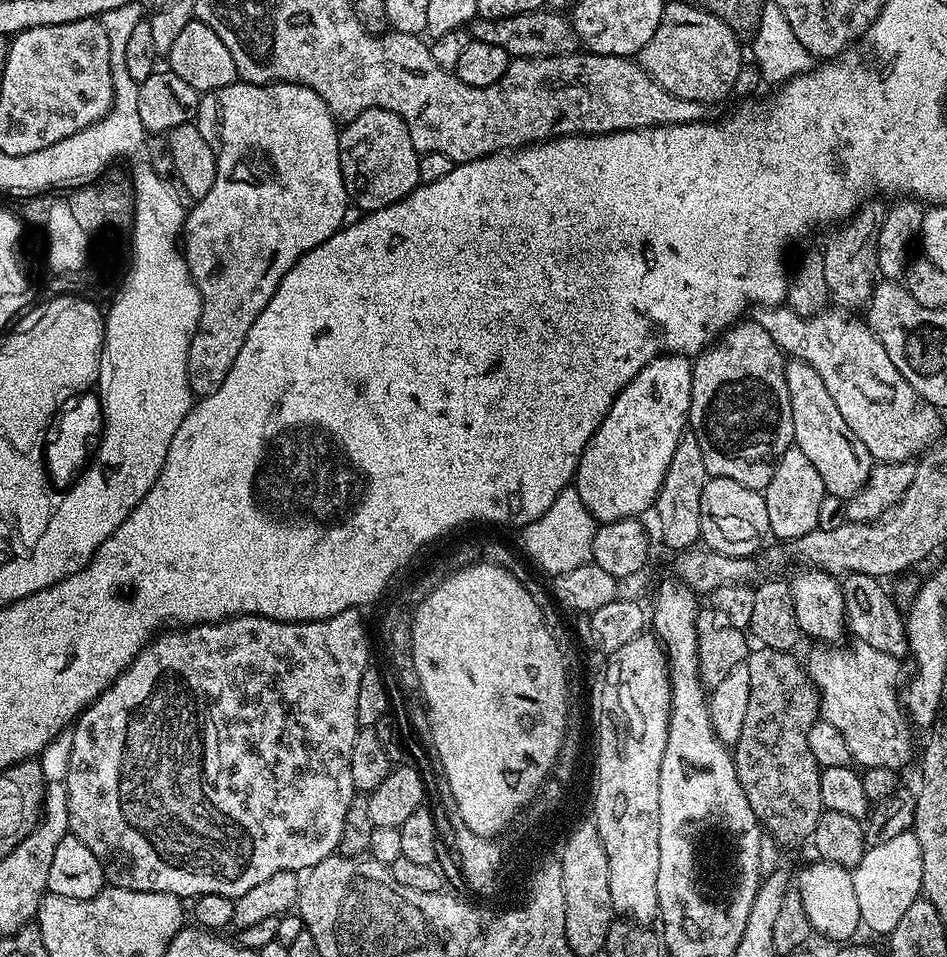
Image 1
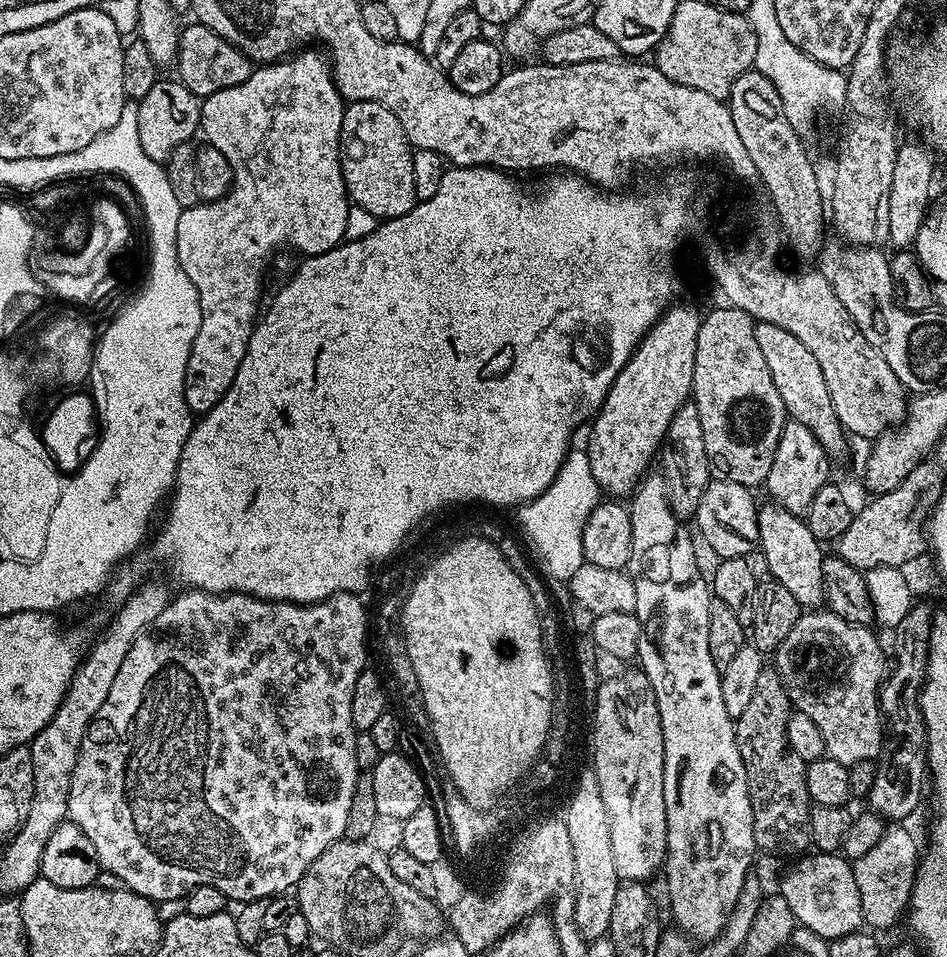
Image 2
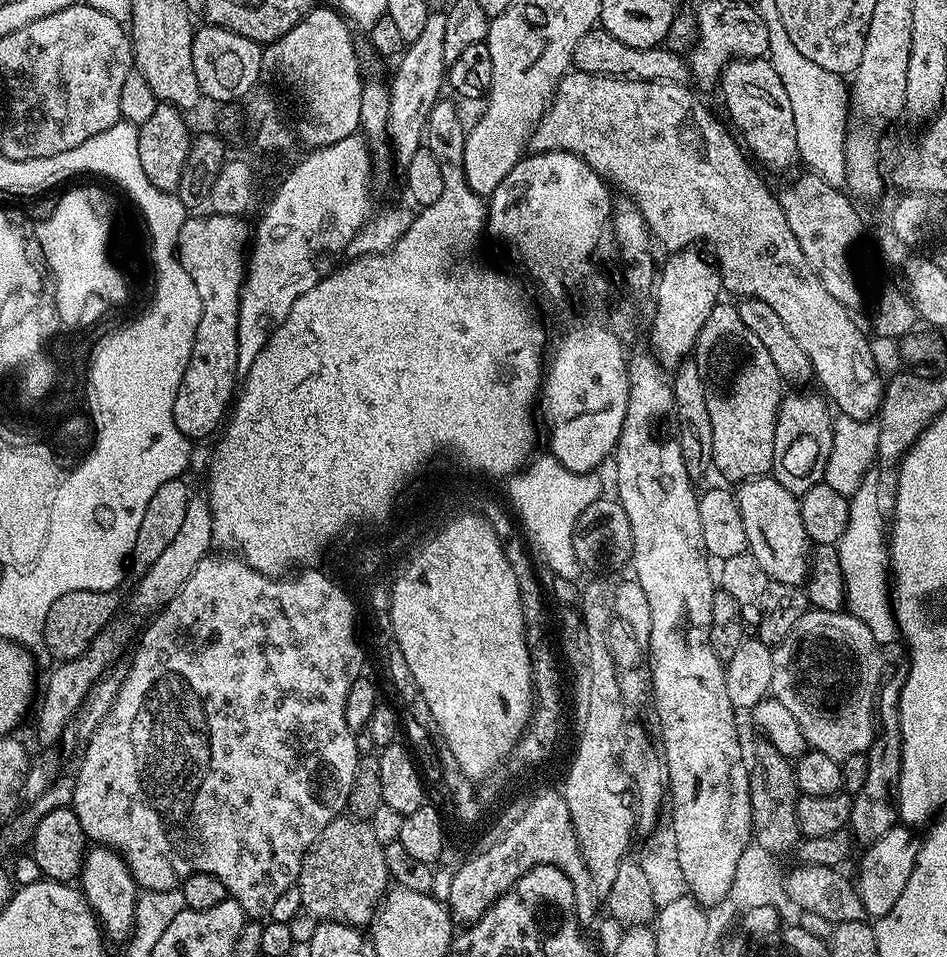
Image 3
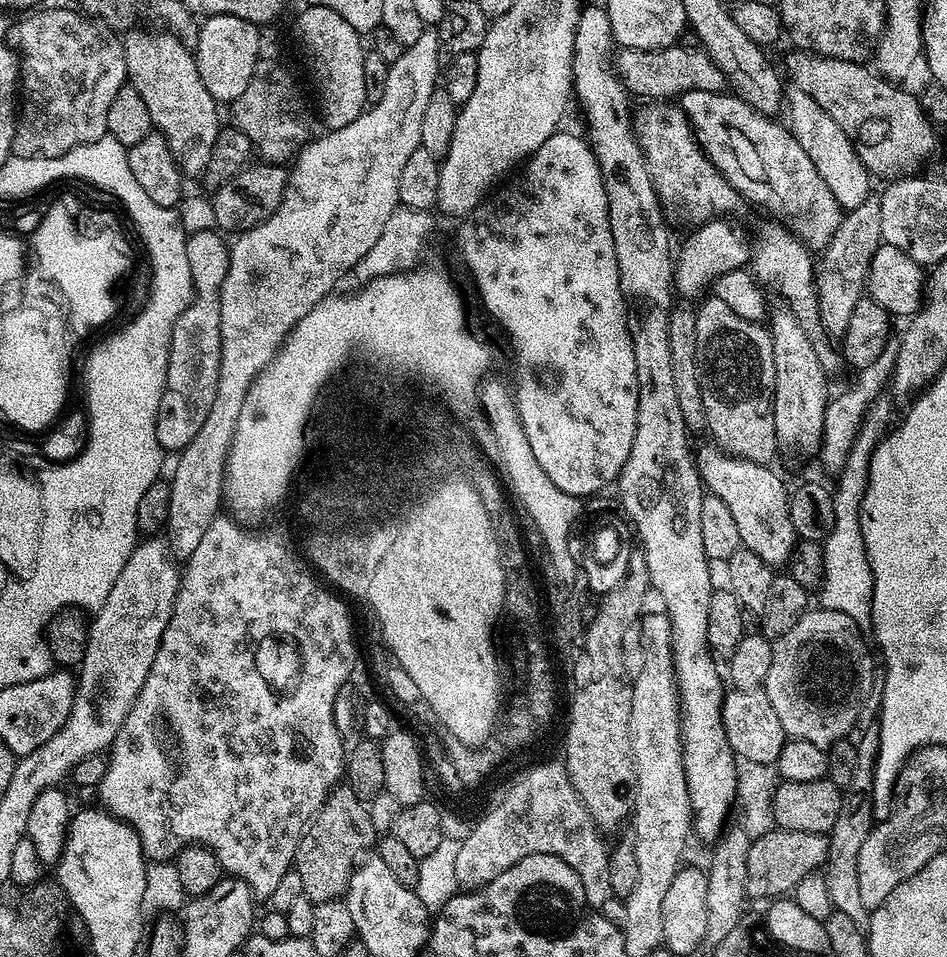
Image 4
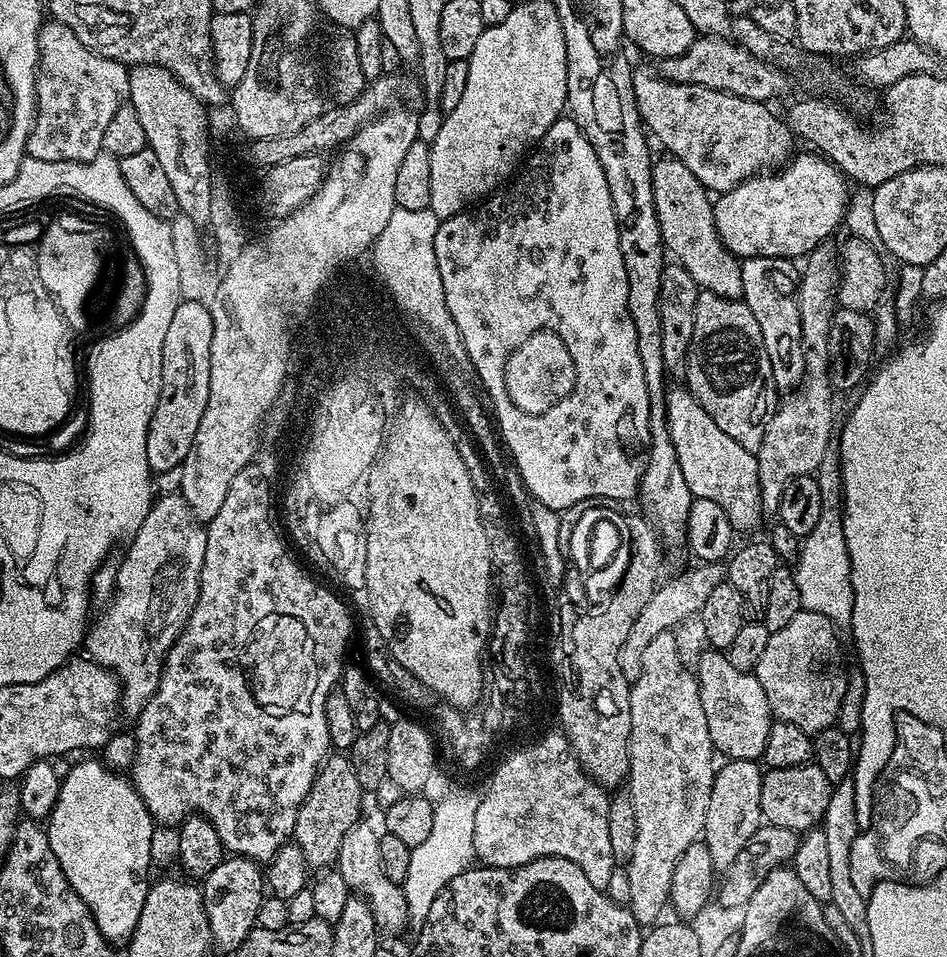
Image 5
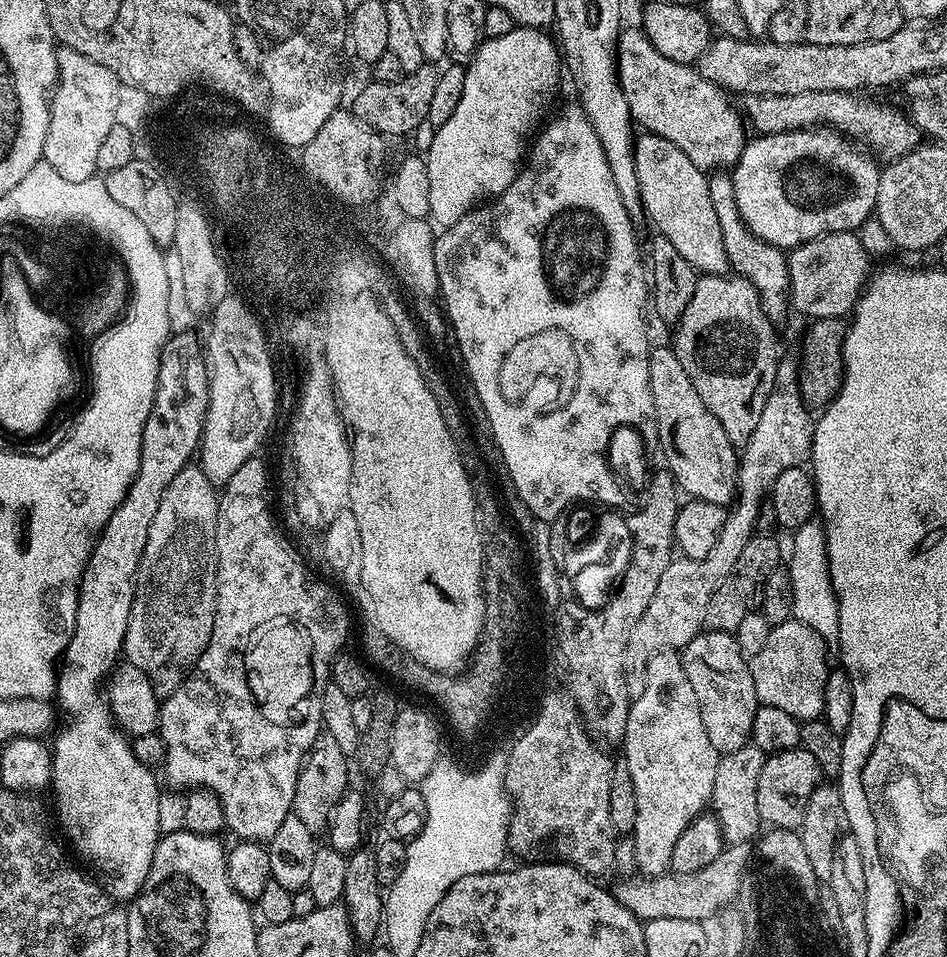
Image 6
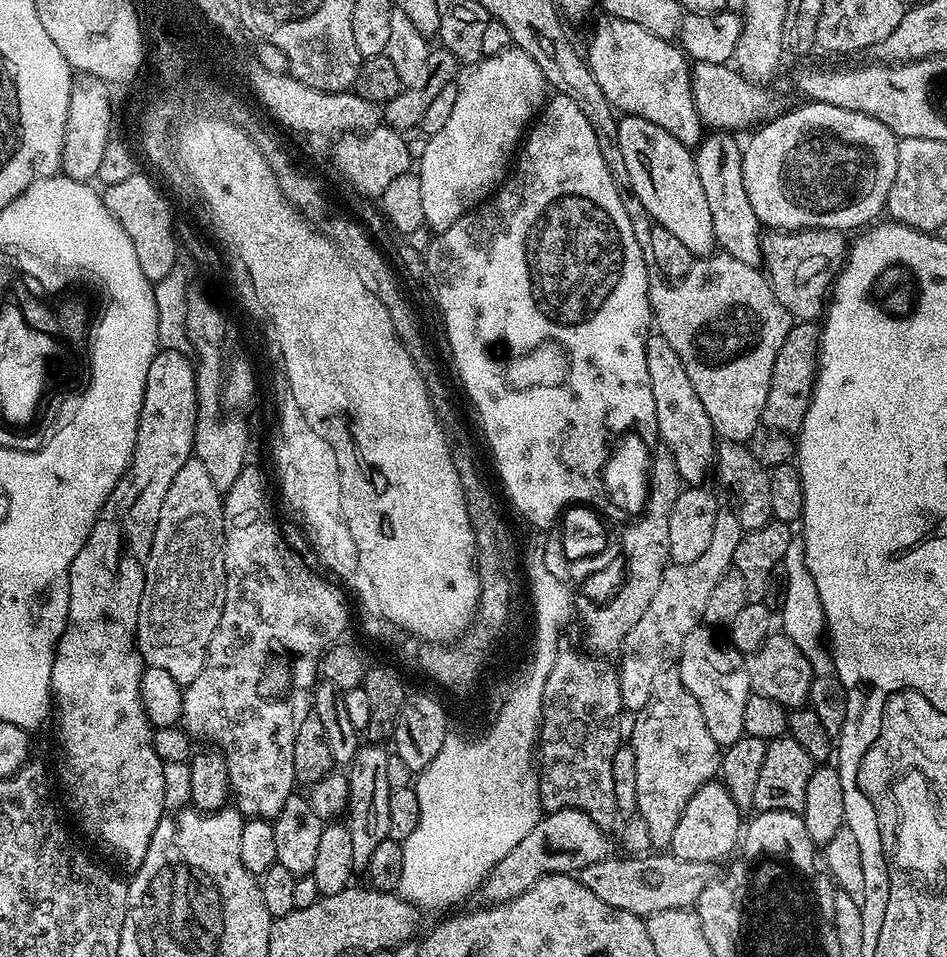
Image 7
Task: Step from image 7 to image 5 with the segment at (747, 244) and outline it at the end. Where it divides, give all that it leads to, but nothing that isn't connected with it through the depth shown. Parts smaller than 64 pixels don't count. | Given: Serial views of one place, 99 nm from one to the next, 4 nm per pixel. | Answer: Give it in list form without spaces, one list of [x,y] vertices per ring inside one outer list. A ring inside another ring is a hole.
[[[750,256],[742,263],[742,299],[758,321],[762,342],[772,367],[772,384],[792,390],[804,379],[806,358],[803,352],[802,321],[799,314],[798,268],[787,256]]]

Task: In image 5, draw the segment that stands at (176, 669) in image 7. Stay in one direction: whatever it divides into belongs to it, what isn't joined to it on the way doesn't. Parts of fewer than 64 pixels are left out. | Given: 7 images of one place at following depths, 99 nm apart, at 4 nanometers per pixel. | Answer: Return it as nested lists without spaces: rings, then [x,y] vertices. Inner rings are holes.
[[[173,494],[164,496],[153,503],[146,514],[142,526],[138,526],[135,536],[131,537],[128,553],[124,561],[119,561],[116,569],[116,588],[108,601],[104,612],[96,620],[96,625],[86,632],[87,655],[96,663],[109,668],[120,680],[119,711],[129,718],[135,718],[150,702],[154,690],[158,690],[160,675],[164,673],[164,660],[180,631],[188,624],[190,614],[200,597],[200,579],[202,578],[202,562],[206,560],[207,527],[197,520],[183,496]]]

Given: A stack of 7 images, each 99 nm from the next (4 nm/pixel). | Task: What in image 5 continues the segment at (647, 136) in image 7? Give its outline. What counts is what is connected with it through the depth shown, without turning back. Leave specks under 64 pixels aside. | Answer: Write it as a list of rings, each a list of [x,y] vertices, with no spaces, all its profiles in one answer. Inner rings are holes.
[[[665,155],[664,160],[657,159],[652,165],[652,185],[654,186],[654,210],[658,214],[658,226],[664,239],[665,249],[674,255],[675,263],[690,270],[690,278],[694,278],[696,285],[703,291],[718,294],[718,298],[738,300],[742,297],[742,260],[728,249],[721,241],[718,230],[714,226],[712,213],[713,201],[708,189],[682,166],[682,162],[675,156]]]

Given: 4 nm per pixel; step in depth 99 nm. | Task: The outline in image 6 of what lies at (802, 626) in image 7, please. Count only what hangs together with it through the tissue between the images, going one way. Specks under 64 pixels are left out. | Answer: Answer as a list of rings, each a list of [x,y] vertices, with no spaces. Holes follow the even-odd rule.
[[[811,518],[800,528],[791,533],[792,561],[786,564],[790,574],[790,586],[794,590],[792,616],[810,630],[814,630],[824,640],[829,649],[836,650],[840,646],[838,630],[838,602],[834,594],[834,586],[828,569],[828,551],[826,550],[826,534],[824,525],[819,519]]]

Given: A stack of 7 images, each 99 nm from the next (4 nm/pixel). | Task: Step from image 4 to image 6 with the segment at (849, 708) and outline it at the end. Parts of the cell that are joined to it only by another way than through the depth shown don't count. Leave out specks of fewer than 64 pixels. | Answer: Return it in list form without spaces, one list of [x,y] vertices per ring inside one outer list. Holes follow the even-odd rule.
[[[795,618],[772,625],[766,638],[766,646],[751,657],[750,667],[754,678],[754,690],[760,704],[778,706],[795,720],[819,720],[824,714],[824,691],[830,671],[829,649],[817,632],[810,630]]]

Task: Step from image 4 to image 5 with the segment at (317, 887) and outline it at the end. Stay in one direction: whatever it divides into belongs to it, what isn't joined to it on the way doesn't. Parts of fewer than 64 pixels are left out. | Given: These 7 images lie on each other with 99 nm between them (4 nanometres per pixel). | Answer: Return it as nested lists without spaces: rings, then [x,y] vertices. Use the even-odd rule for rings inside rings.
[[[344,754],[329,755],[321,764],[296,819],[294,842],[306,854],[309,869],[328,870],[335,865],[342,838],[346,838],[355,824],[361,823],[360,803],[364,798],[366,792],[358,784],[349,757]]]

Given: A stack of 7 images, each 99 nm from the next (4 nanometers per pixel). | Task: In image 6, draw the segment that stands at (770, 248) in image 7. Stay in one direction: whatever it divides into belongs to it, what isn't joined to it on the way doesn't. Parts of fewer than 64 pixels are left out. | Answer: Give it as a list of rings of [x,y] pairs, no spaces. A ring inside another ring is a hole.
[[[855,231],[828,232],[787,253],[790,304],[809,321],[844,318],[855,309],[870,275],[870,257]]]

